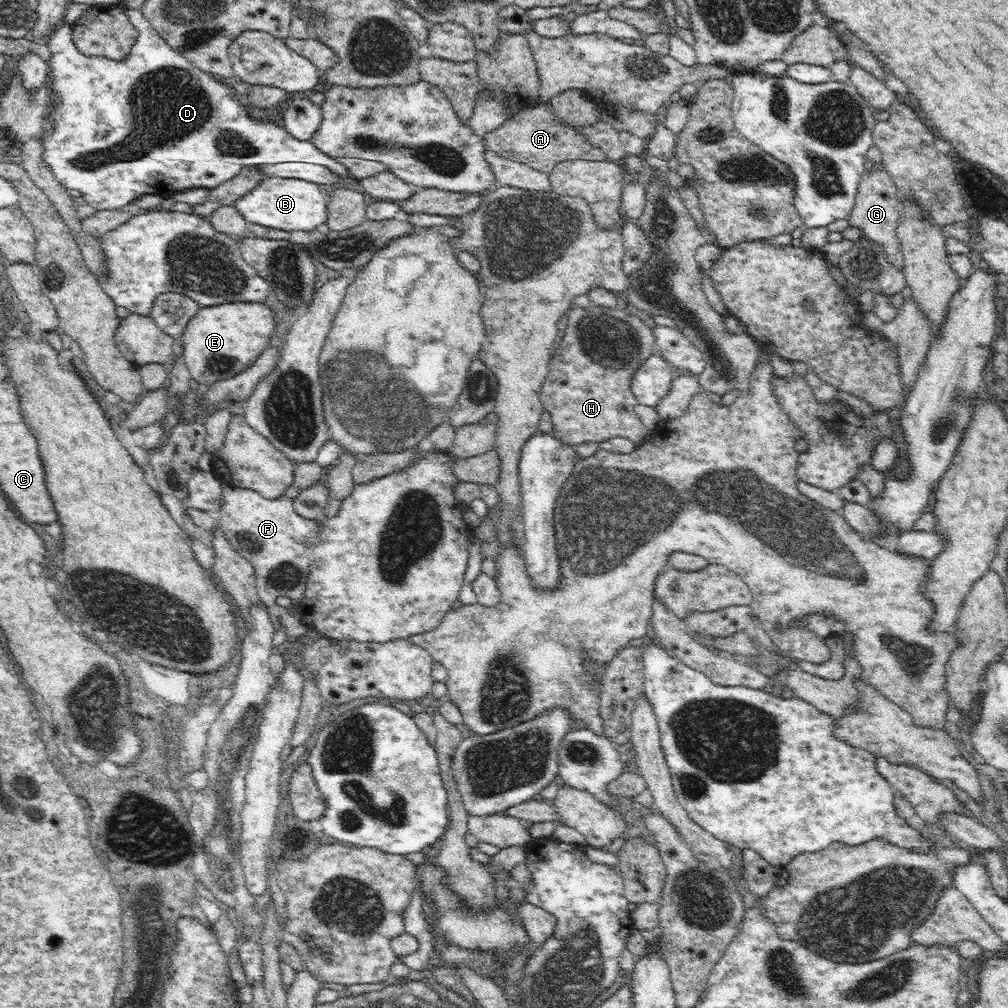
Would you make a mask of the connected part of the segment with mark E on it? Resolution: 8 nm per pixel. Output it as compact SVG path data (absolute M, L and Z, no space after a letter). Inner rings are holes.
M263 301L200 307L195 315L185 329L183 359L191 377L204 386L240 374L278 332L275 313Z

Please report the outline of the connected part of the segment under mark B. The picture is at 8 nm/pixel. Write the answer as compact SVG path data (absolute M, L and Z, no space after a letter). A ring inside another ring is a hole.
M266 177L234 203L244 218L286 232L313 231L328 220L328 193L319 184L295 178Z

